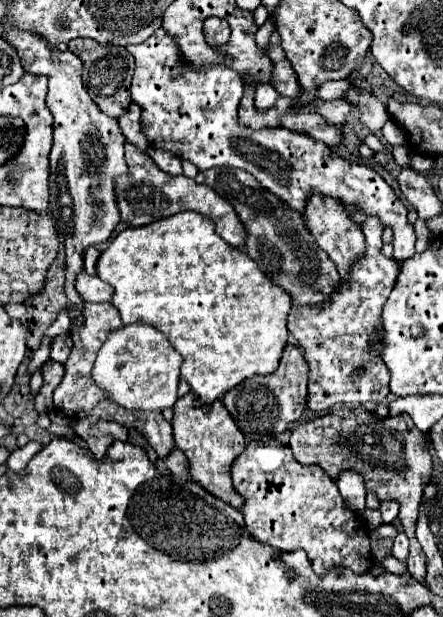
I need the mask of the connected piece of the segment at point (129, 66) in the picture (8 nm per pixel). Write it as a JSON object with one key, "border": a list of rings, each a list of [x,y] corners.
{"border":[[[75,39],[67,43],[67,49],[75,53],[83,61],[83,85],[91,99],[99,105],[99,109],[111,117],[121,117],[127,113],[131,105],[131,77],[135,69],[135,61],[125,47],[115,45],[99,45],[91,39]]]}

